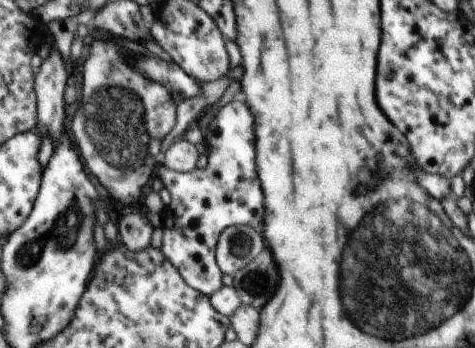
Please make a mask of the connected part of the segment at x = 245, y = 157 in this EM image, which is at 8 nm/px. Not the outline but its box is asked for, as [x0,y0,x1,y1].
[156,102,265,298]

